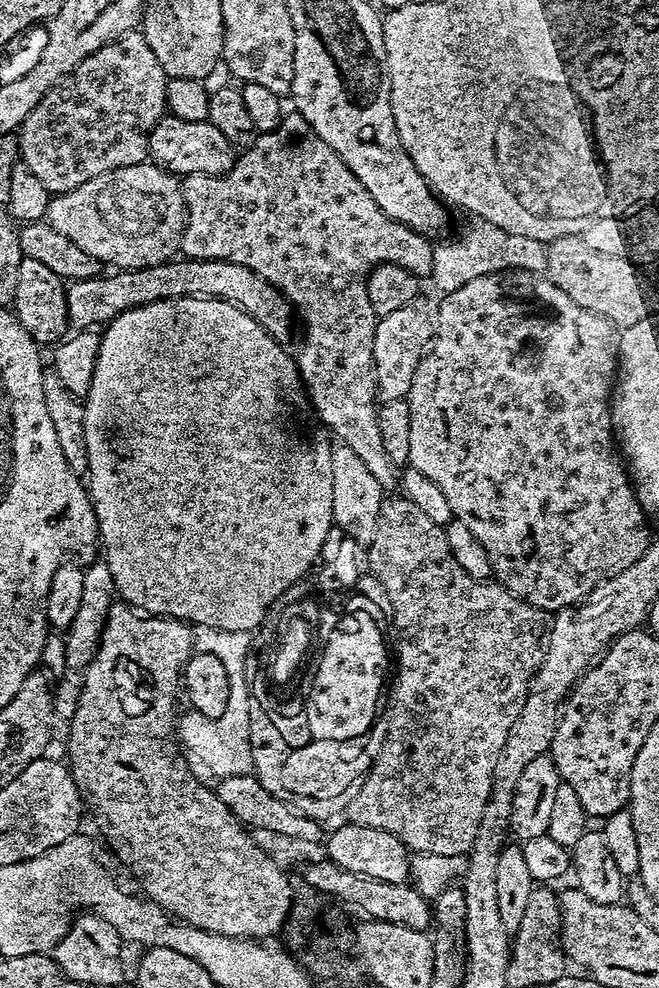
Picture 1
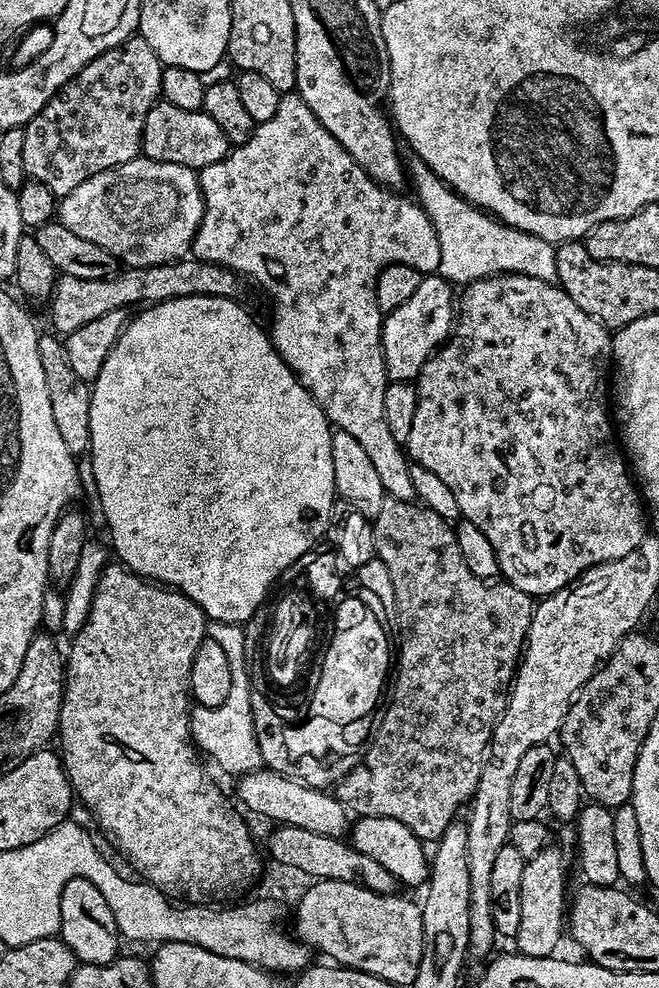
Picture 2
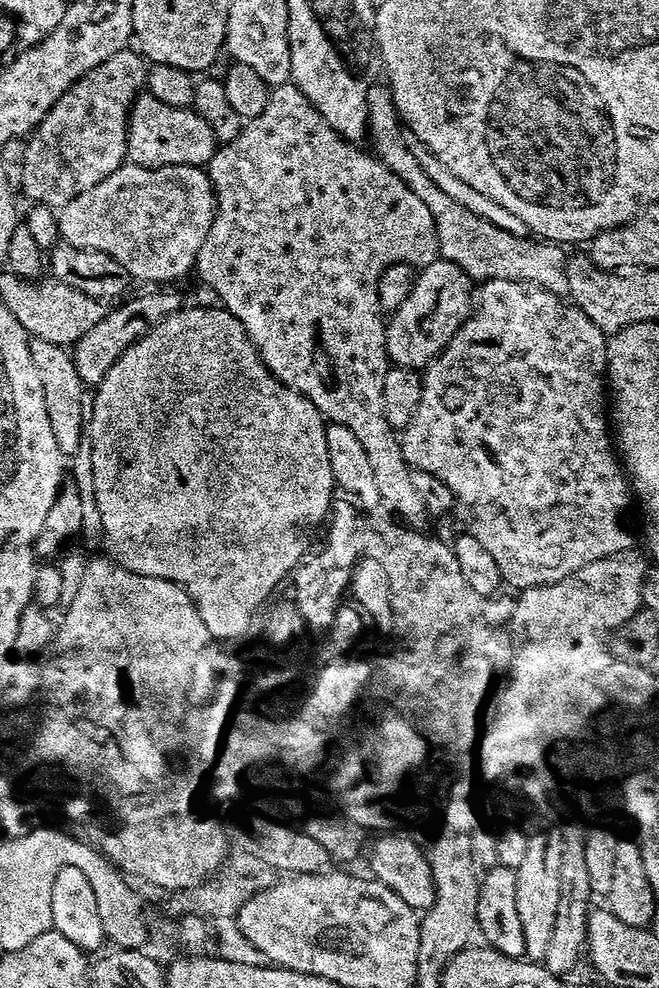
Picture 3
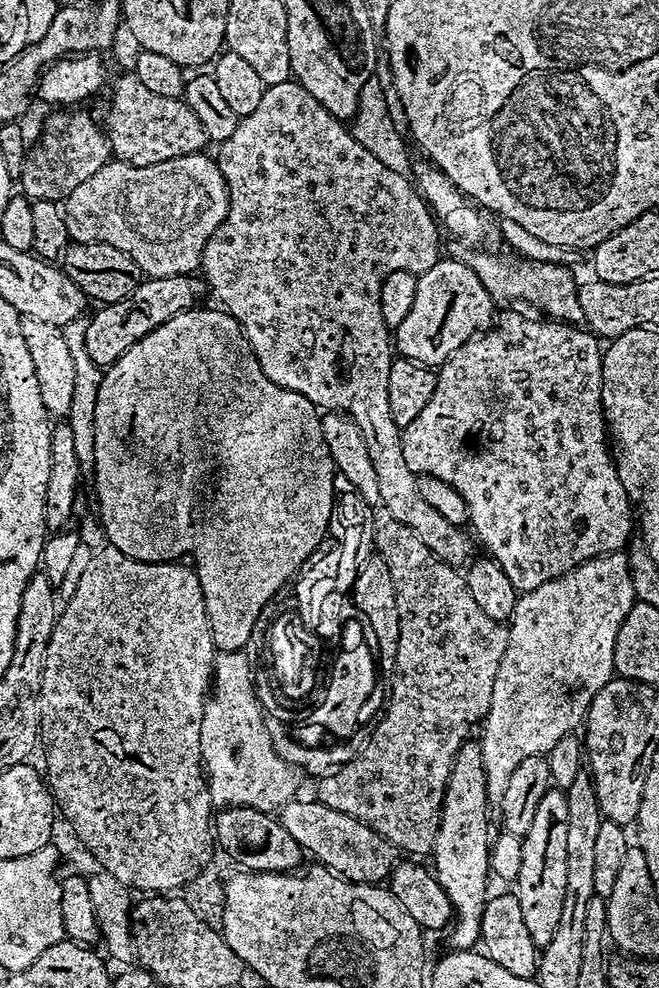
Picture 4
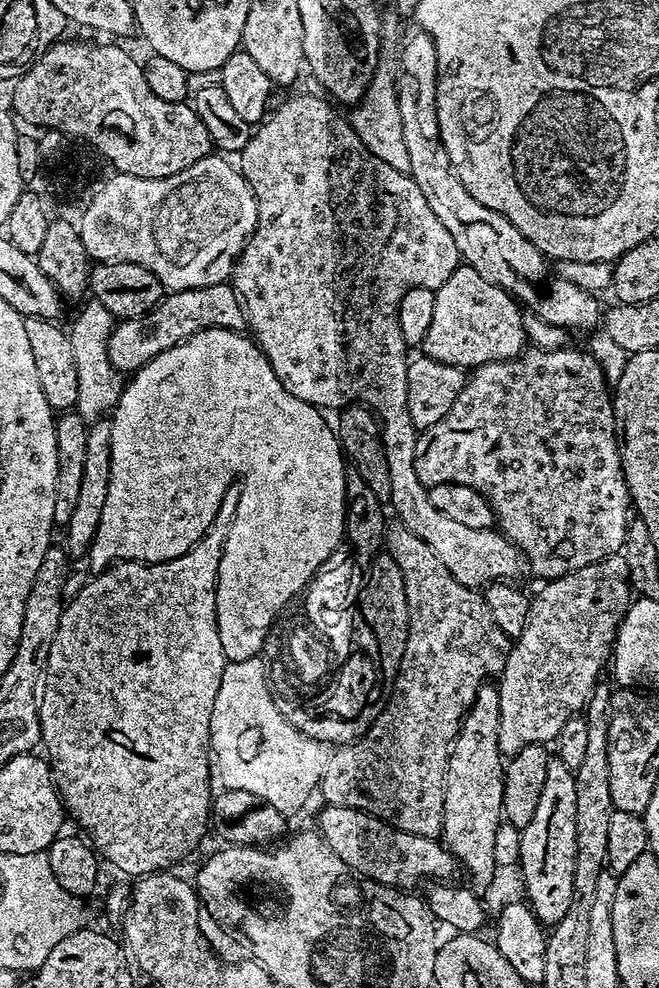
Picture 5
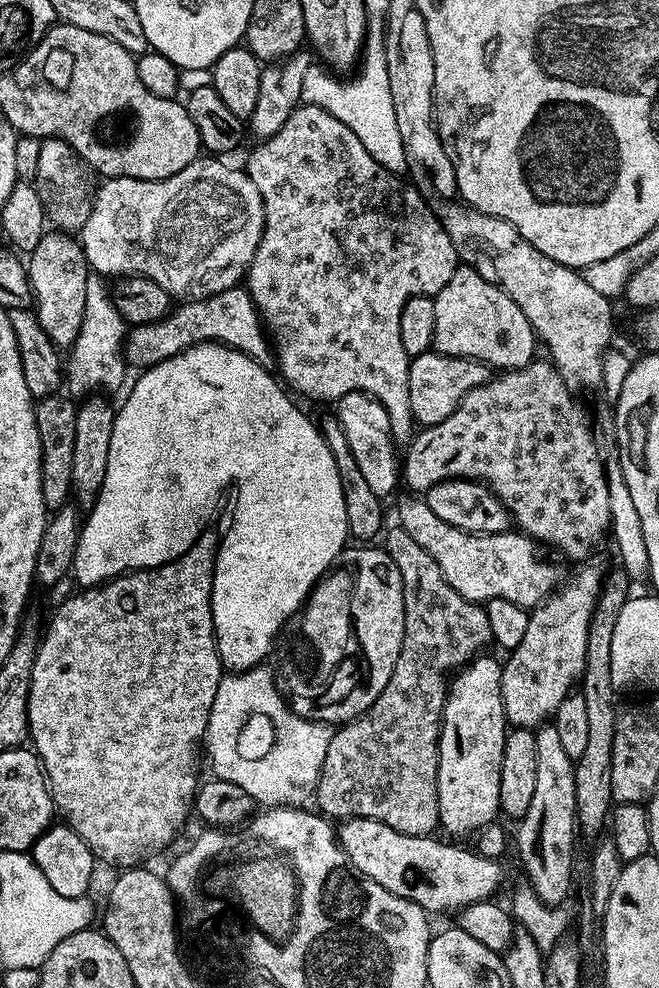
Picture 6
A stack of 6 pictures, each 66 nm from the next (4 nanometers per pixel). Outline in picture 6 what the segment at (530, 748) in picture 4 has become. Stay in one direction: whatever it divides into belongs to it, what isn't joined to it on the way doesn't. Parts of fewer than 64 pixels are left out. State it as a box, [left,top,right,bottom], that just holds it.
[502,568,602,729]

